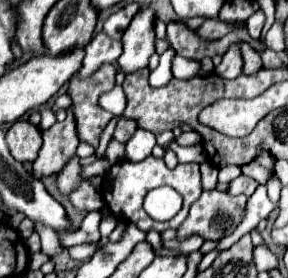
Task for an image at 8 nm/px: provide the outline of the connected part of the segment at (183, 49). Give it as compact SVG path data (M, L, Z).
M170 22L168 24L168 42L170 42L170 48L176 50L176 54L200 62L206 56L212 58L216 54L220 54L220 56L226 54L232 44L240 46L242 42L246 42L246 36L228 34L222 40L206 42L206 40L200 40L198 34L192 32L192 30L188 30L182 22Z

